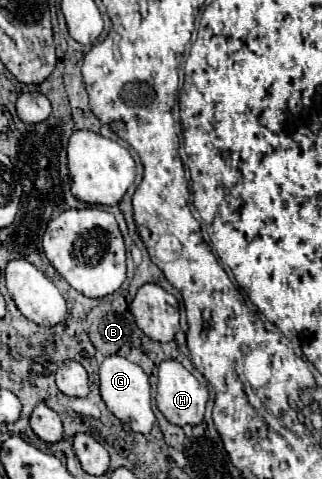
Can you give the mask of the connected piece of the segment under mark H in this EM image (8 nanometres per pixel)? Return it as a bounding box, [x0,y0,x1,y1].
[156,359,208,425]

